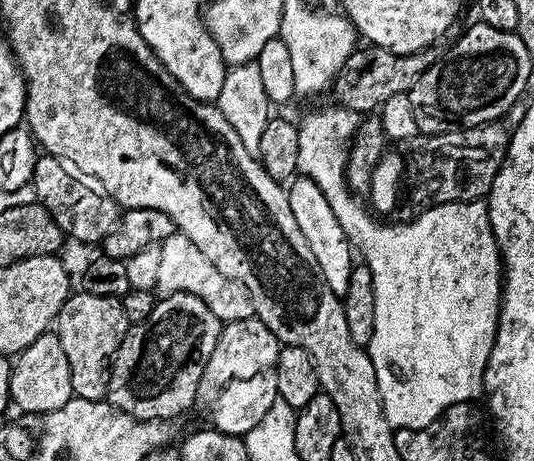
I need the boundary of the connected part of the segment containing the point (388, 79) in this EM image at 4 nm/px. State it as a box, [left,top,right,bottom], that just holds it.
[332,46,440,114]

